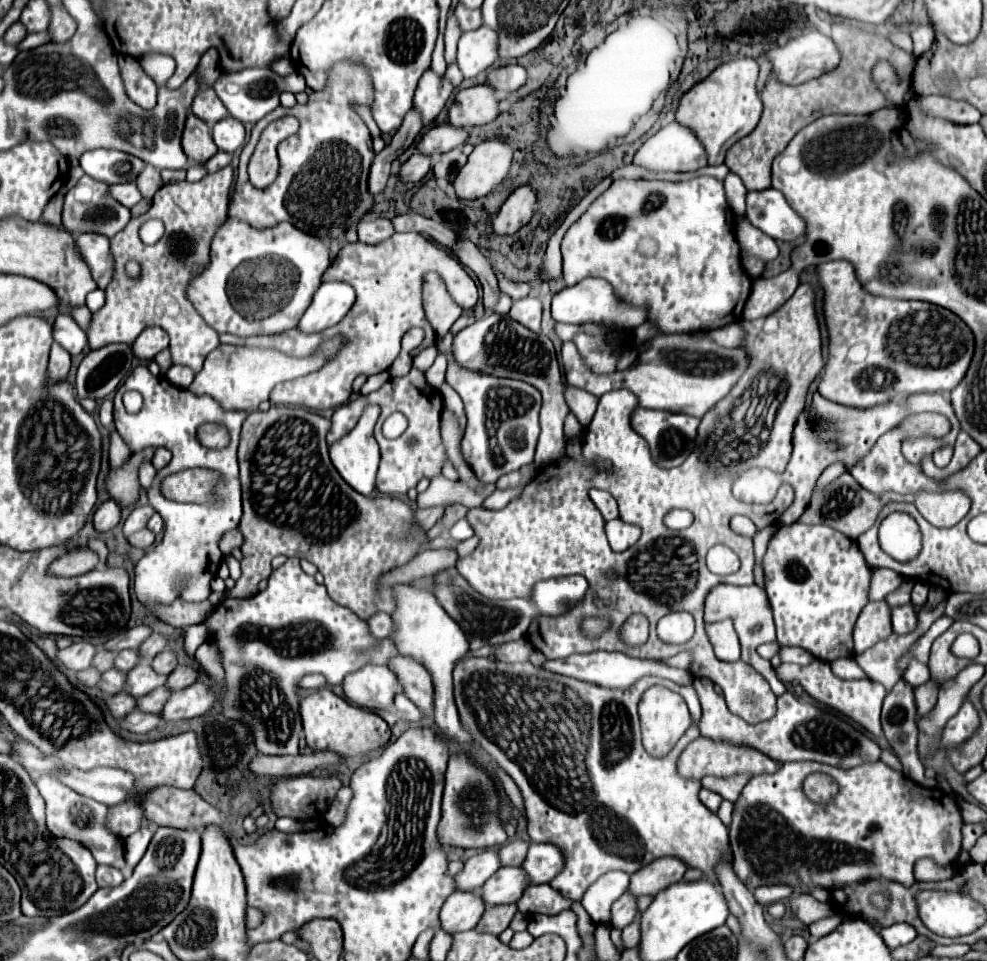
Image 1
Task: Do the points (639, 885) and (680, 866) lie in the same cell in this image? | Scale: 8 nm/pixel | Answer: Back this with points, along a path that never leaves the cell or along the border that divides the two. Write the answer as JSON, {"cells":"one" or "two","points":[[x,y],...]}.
{"cells":"one","points":[[656,874]]}

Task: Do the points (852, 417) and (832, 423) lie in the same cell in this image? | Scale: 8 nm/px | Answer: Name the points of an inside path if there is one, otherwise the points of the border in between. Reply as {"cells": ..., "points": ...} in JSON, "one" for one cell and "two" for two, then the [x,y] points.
{"cells":"one","points":[[844,425]]}

